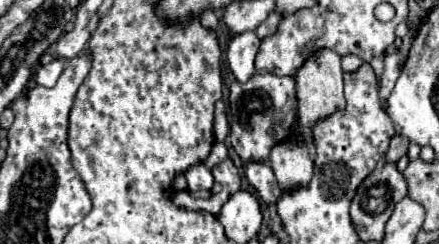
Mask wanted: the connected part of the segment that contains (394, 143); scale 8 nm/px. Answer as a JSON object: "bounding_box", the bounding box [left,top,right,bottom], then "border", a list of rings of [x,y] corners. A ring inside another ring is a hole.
{"bounding_box":[385,134,409,162],"border":[[[395,134],[395,136],[391,138],[391,142],[389,142],[389,150],[387,150],[385,160],[387,160],[387,162],[397,162],[401,156],[407,154],[407,148],[409,148],[409,140],[407,140],[405,136]]]}

